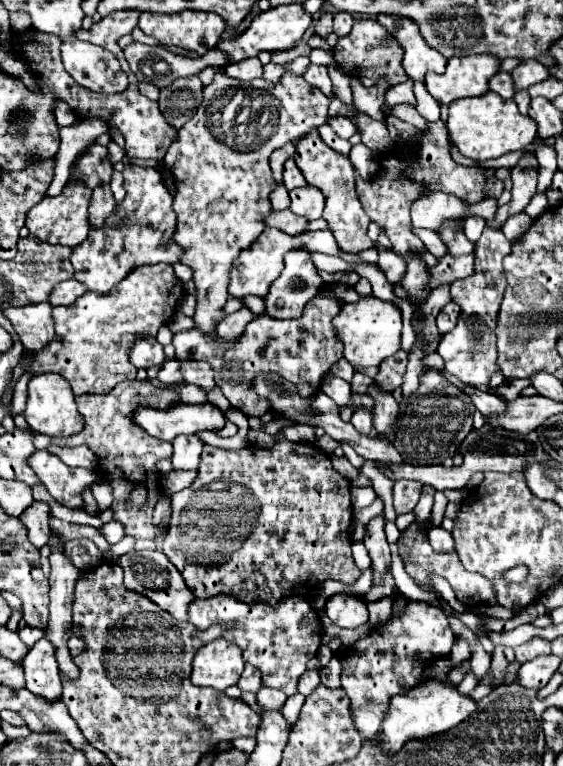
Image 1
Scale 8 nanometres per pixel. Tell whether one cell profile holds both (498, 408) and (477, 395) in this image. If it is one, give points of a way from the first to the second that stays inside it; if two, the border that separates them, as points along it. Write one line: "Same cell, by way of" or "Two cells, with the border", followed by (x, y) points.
Same cell, by way of (488, 399)

